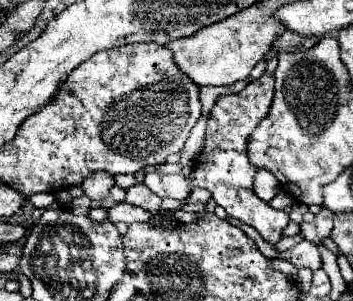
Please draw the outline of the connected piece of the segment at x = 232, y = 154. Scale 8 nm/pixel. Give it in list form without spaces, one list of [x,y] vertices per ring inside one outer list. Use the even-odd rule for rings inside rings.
[[[262,74],[258,80],[250,80],[248,86],[238,94],[222,96],[210,112],[206,140],[198,156],[198,162],[192,170],[192,178],[184,178],[182,174],[153,172],[145,175],[144,184],[160,198],[176,198],[176,200],[188,198],[188,192],[192,188],[206,188],[208,192],[212,192],[216,204],[222,206],[230,218],[236,218],[242,224],[256,228],[264,238],[264,242],[276,246],[282,238],[282,228],[290,222],[288,214],[270,208],[254,194],[252,182],[256,170],[254,166],[250,166],[246,158],[246,138],[250,130],[254,130],[254,126],[258,126],[258,122],[268,114],[272,96],[274,96],[274,76],[268,74]]]

